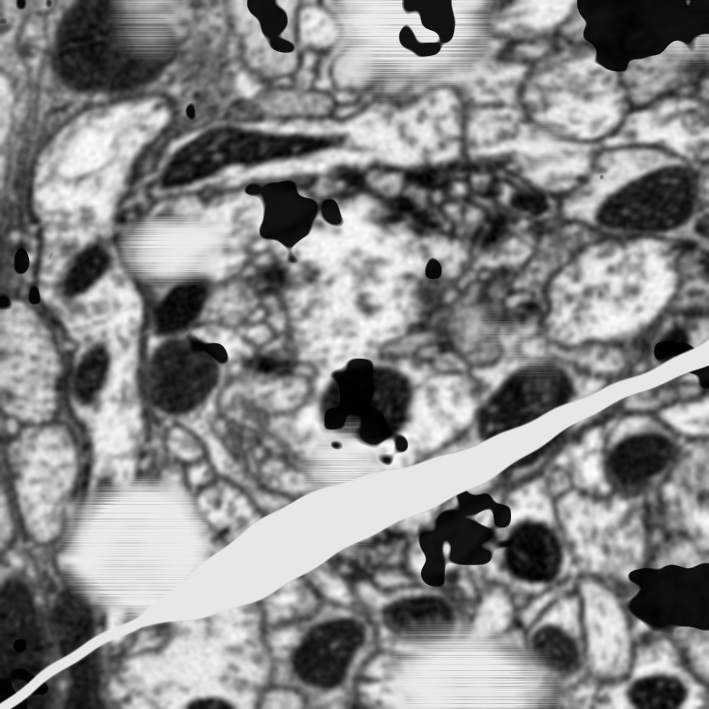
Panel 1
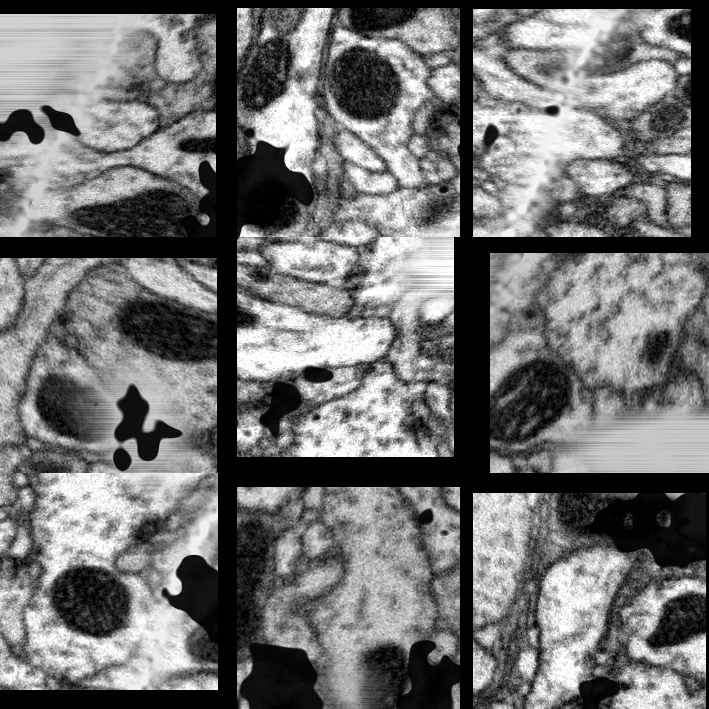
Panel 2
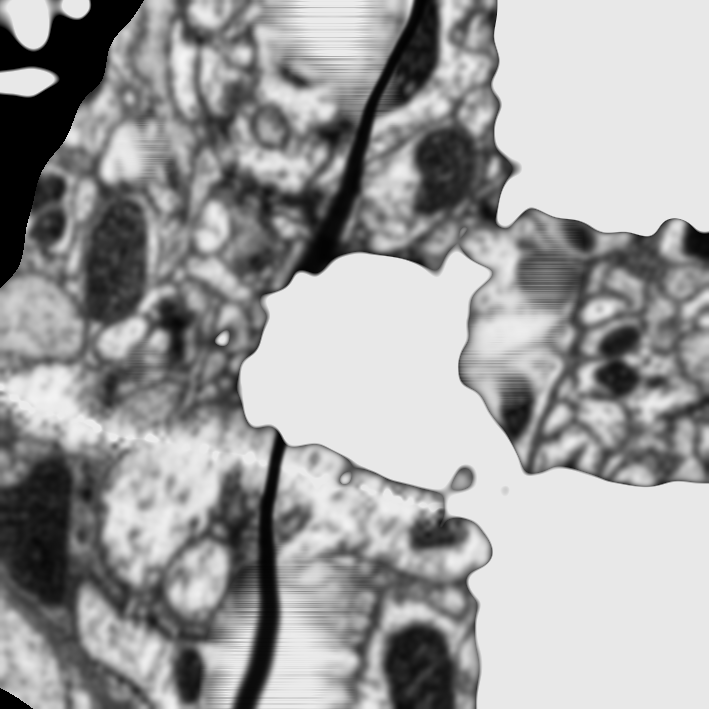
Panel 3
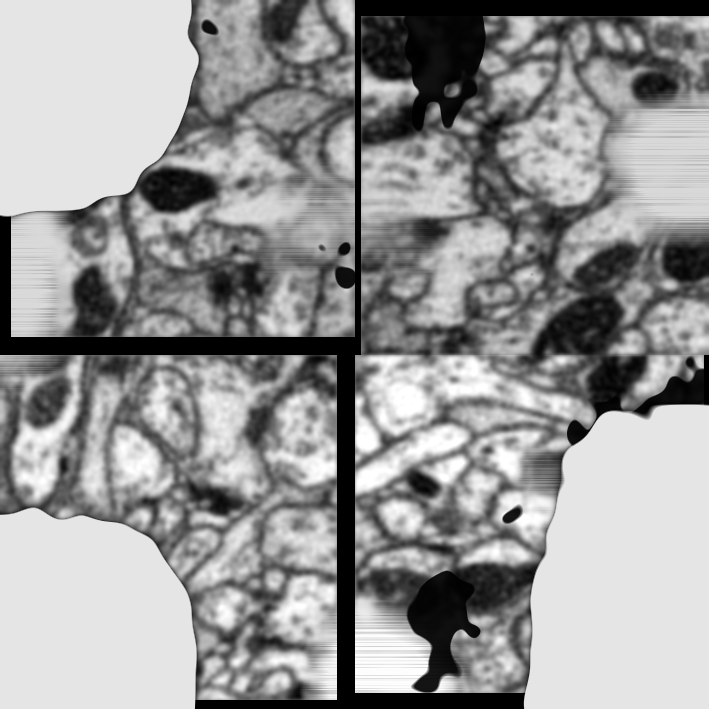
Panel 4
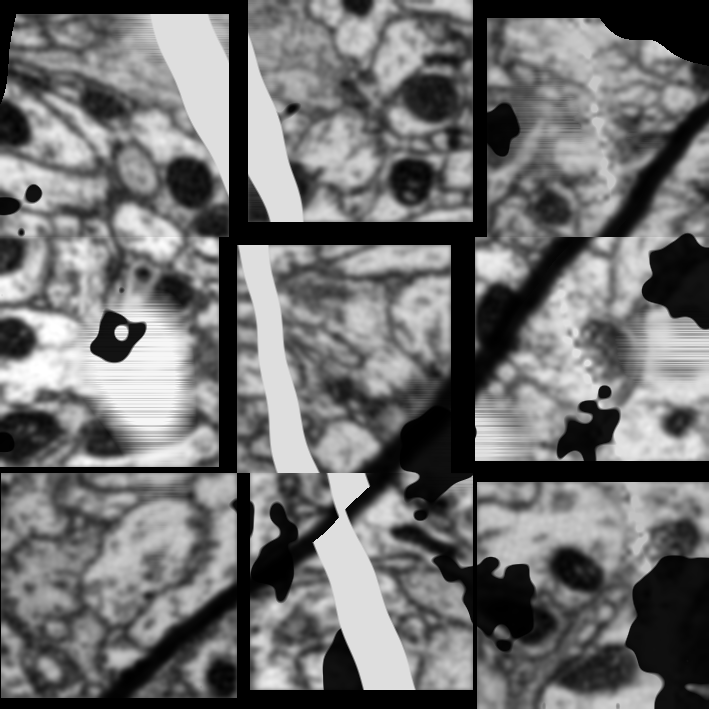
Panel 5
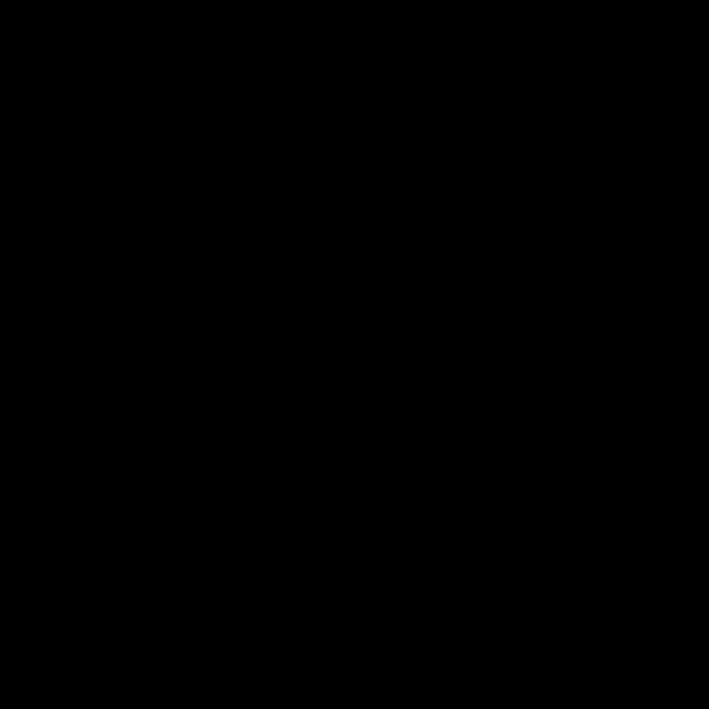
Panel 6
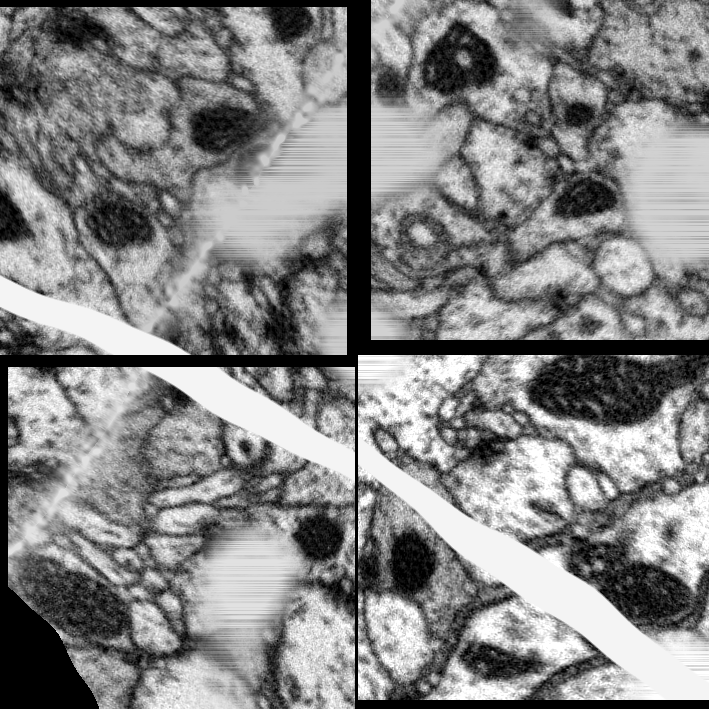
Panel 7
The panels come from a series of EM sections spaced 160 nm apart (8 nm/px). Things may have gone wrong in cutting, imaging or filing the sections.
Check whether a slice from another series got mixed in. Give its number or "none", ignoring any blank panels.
none

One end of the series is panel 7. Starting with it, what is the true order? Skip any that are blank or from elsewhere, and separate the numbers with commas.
7, 3, 2, 1, 5, 4

